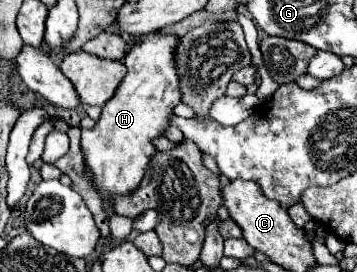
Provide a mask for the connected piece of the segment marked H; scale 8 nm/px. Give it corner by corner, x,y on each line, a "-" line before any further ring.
147,34
139,36
131,52
123,58
127,76
117,88
115,96
103,106
101,118
93,128
81,130
81,150
85,164
93,174
97,192
111,200
115,196
131,194
139,188
151,156
157,152
153,140
163,136
173,108
181,102
179,76
175,70
175,48
179,38
173,34

